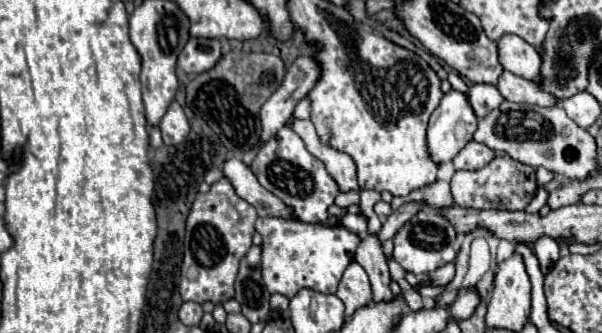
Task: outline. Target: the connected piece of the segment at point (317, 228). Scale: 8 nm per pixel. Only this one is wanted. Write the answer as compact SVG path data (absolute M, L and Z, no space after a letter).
M258 218L256 232L262 236L262 278L266 288L270 294L278 292L286 298L294 298L302 288L336 294L338 282L354 260L360 242L358 234L346 230L342 224L324 226L282 218Z

